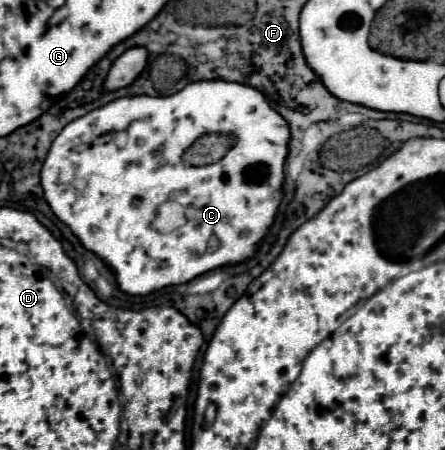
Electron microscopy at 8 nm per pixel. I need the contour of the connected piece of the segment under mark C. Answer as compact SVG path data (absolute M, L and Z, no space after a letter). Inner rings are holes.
M198 81L170 97L122 97L70 121L54 139L40 173L44 199L54 215L82 241L82 245L114 269L118 287L124 293L146 295L166 285L192 281L210 269L240 263L254 255L282 201L288 139L290 129L282 115L268 105L266 97L258 89L242 83ZM120 131L130 135L128 143ZM204 133L234 135L236 143L218 163L208 167L186 167L182 163L184 149ZM168 199L186 207L188 223L182 229L158 233L152 227L152 221L158 207Z

